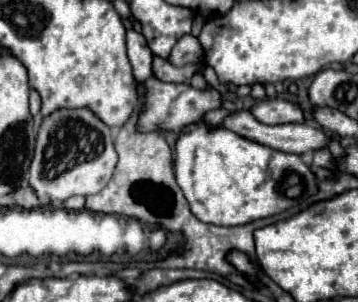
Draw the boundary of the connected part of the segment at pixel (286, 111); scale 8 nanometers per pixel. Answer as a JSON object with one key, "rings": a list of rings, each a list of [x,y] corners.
{"rings":[[[266,99],[258,101],[252,107],[252,115],[266,125],[280,125],[280,123],[304,123],[304,111],[300,105],[288,99]]]}

